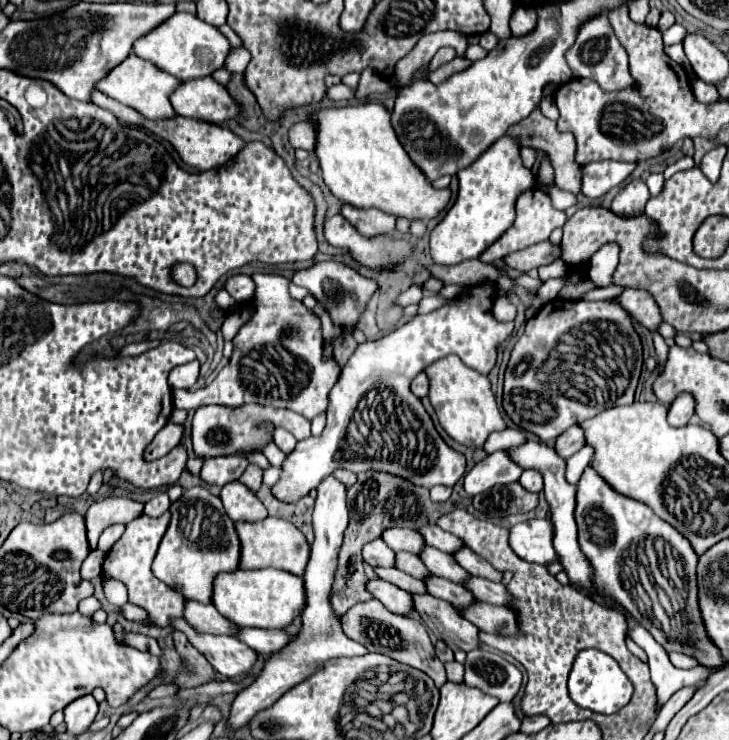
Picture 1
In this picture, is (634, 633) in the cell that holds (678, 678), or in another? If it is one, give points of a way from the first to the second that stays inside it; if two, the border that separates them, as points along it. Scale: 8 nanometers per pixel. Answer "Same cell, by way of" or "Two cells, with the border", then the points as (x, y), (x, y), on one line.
Same cell, by way of (663, 660)

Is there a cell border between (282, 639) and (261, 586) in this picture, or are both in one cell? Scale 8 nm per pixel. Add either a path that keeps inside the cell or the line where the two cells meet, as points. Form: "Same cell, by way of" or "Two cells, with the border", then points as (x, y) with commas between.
Two cells, with the border (237, 627), (260, 628), (265, 630), (286, 630)

